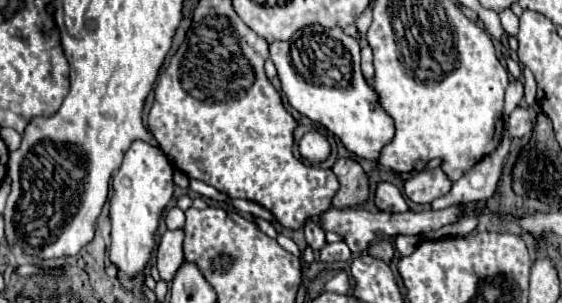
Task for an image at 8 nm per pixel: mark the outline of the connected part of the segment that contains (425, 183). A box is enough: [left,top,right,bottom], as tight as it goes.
[404,167,452,205]

